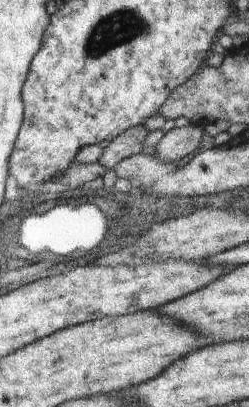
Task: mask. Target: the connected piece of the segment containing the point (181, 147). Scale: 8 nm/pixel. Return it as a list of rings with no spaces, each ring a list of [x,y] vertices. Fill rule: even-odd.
[[[196,124],[171,129],[158,141],[154,156],[166,163],[179,163],[200,147],[204,131],[202,125]]]

